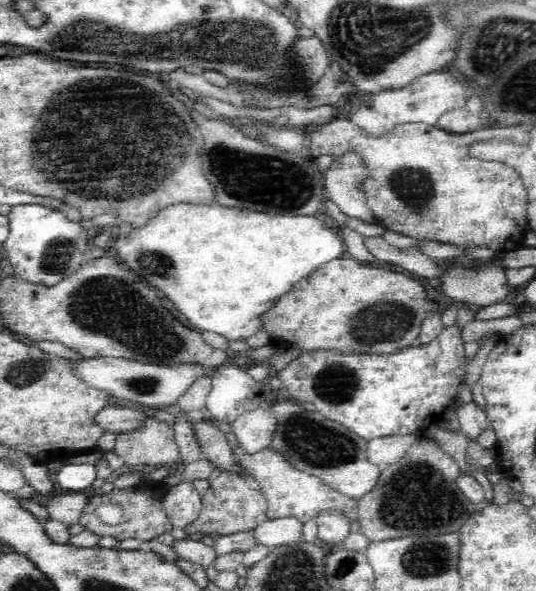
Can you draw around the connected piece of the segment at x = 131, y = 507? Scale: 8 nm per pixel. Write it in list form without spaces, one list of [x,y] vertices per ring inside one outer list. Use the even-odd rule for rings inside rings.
[[[149,479],[141,482],[139,485],[121,489],[115,487],[110,493],[105,493],[101,496],[94,496],[87,499],[87,503],[79,515],[78,523],[85,531],[90,531],[99,536],[105,537],[110,535],[118,541],[123,539],[141,539],[141,541],[157,539],[159,535],[170,532],[172,530],[171,518],[165,511],[164,499],[168,494],[169,486],[163,482],[155,482]],[[112,503],[118,505],[123,509],[122,520],[118,525],[104,524],[100,521],[99,517],[95,515],[95,509],[99,505]]]

